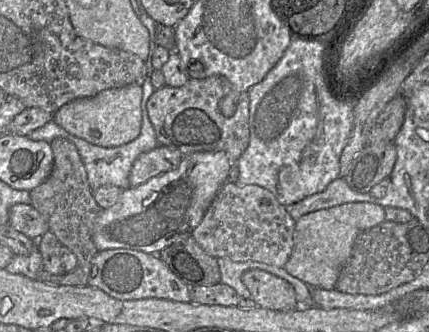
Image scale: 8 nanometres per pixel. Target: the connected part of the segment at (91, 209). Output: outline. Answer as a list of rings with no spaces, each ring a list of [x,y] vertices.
[[[60,137],[53,139],[50,142],[50,146],[54,157],[52,172],[42,184],[29,191],[30,203],[46,219],[50,227],[49,231],[53,232],[61,244],[69,248],[77,256],[77,266],[69,273],[51,275],[49,281],[45,283],[64,286],[86,286],[88,285],[92,259],[98,252],[93,241],[93,229],[102,209],[94,198],[84,163],[76,146],[66,138]]]

